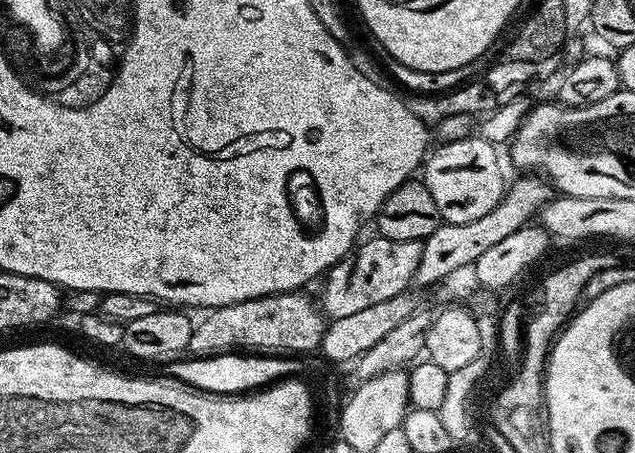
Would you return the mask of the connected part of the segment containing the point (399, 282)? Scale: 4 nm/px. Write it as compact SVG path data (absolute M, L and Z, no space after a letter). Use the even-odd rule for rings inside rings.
M373 236L368 242L363 242L355 249L351 260L335 264L329 269L323 281L324 290L320 297L320 308L324 314L332 320L346 318L347 315L358 314L361 310L366 310L375 303L384 302L389 298L403 295L416 277L419 259L421 258L422 242L419 240L407 240L398 242L397 240L386 239L381 236Z

